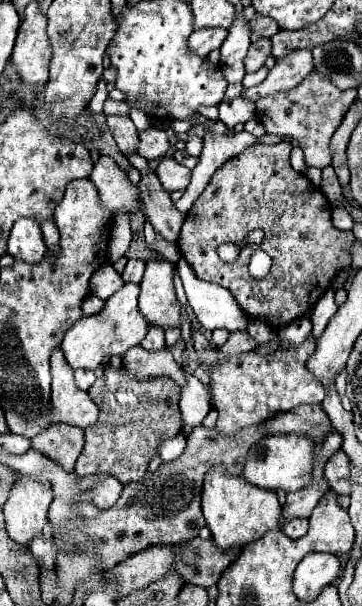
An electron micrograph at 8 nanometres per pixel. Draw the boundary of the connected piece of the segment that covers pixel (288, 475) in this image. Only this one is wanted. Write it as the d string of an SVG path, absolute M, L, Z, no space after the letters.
M297 433L291 435L269 435L263 441L255 443L247 453L247 463L243 469L243 477L263 489L283 489L283 491L299 491L311 485L311 471L313 471L313 455L315 455L315 441L311 437L303 437Z

